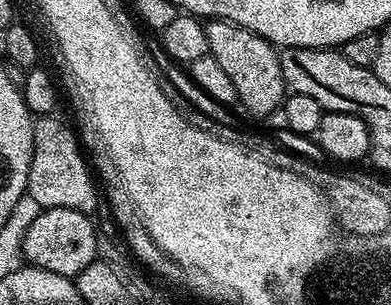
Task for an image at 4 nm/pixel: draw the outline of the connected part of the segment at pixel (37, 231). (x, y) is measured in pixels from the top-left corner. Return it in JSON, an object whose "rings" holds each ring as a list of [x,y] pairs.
{"rings":[[[68,207],[43,209],[40,215],[36,215],[36,219],[32,219],[32,227],[26,229],[23,258],[33,268],[47,269],[71,279],[77,278],[78,273],[99,256],[98,233],[90,220],[87,214],[72,211]]]}

